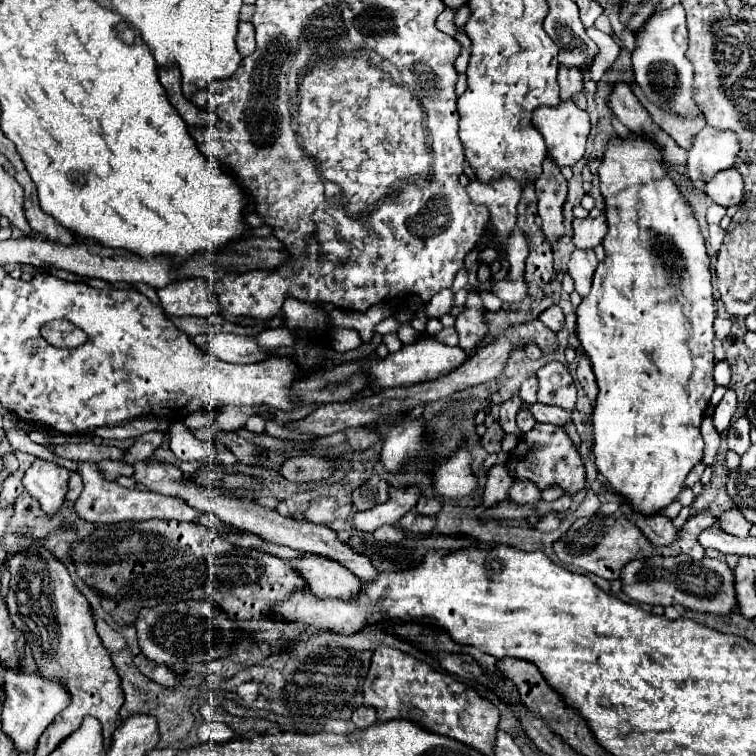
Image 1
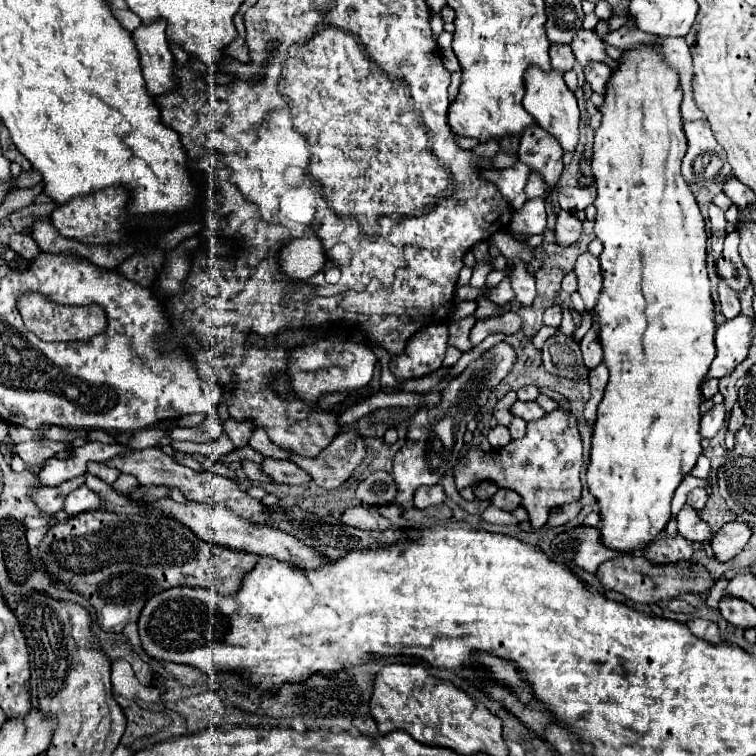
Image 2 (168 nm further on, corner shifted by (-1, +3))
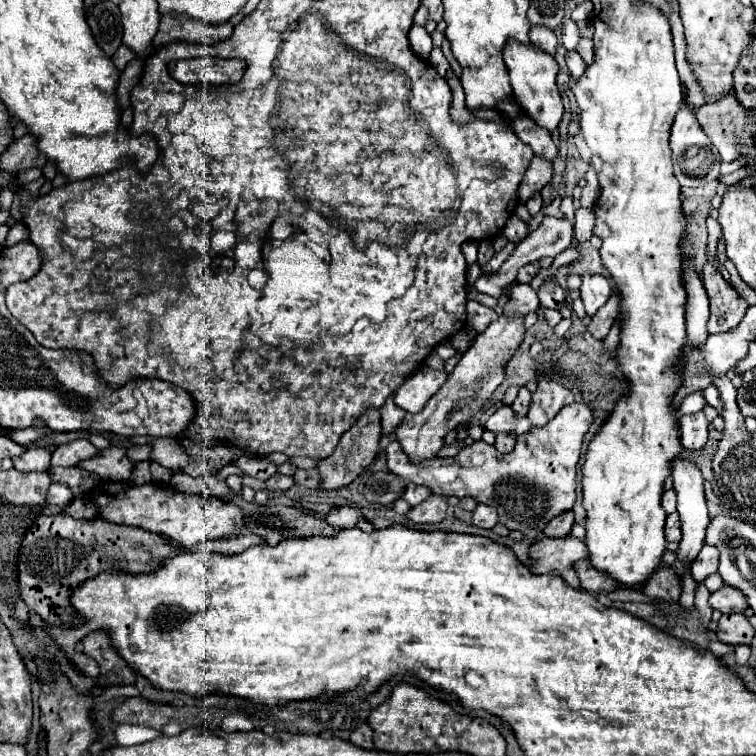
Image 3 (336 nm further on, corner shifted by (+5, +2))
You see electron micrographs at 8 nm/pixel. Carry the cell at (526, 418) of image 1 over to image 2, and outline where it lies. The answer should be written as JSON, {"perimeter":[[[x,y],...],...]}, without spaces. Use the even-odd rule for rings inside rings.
{"perimeter":[[[512,419],[512,423],[508,425],[508,431],[512,435],[512,439],[522,439],[526,433],[526,421],[524,419]]]}

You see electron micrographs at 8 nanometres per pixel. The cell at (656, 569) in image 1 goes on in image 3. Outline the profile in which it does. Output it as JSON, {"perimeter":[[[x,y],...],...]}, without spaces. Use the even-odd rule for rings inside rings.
{"perimeter":[[[580,560],[576,562],[576,572],[580,578],[580,586],[588,592],[614,592],[618,586],[618,582],[612,576],[606,576],[606,572],[594,568],[590,564],[590,560]]]}

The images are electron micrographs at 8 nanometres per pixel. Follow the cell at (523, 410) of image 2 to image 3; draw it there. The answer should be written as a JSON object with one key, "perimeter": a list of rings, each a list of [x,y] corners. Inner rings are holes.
{"perimeter":[[[506,404],[506,406],[500,406],[490,418],[488,422],[484,424],[484,428],[492,430],[492,432],[516,432],[518,434],[524,434],[532,428],[532,424],[526,424],[524,418],[520,418],[516,412],[512,412],[512,408]]]}

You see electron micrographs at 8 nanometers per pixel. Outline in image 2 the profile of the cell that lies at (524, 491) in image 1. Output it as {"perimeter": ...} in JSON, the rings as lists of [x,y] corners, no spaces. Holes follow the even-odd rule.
{"perimeter":[[[500,489],[496,491],[496,495],[490,499],[490,503],[502,511],[514,511],[520,505],[520,497],[516,495],[516,491],[508,491],[508,489]]]}

